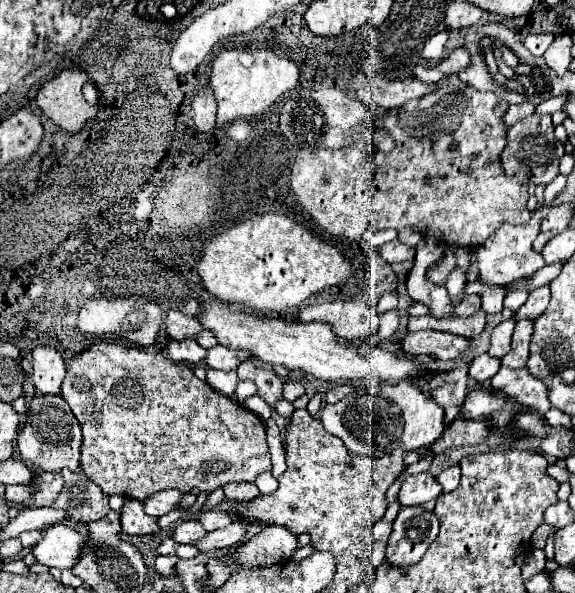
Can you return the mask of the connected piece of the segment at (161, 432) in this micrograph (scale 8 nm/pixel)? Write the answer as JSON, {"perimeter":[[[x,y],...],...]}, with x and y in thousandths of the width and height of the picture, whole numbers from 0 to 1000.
{"perimeter":[[[174,570],[160,583],[160,590],[146,590],[139,597],[108,597],[108,600],[115,607],[115,624],[118,624],[115,634],[118,637],[108,644],[104,664],[118,678],[122,691],[129,695],[129,702],[136,705],[136,712],[143,718],[139,786],[153,799],[153,806],[163,809],[177,823],[177,830],[184,836],[209,833],[209,836],[219,836],[219,840],[247,843],[247,840],[257,840],[261,833],[268,833],[275,826],[289,826],[289,823],[313,826],[317,833],[327,833],[337,823],[344,823],[351,830],[369,830],[369,826],[376,826],[383,820],[393,820],[397,813],[442,813],[449,799],[470,793],[470,762],[466,762],[463,722],[459,722],[456,708],[445,698],[438,698],[435,691],[428,691],[424,685],[414,685],[397,668],[369,658],[355,641],[344,641],[330,617],[299,610],[289,600],[289,594],[282,594],[282,590],[271,594],[271,580],[268,583],[230,583],[230,580],[205,577],[205,570]]]}

